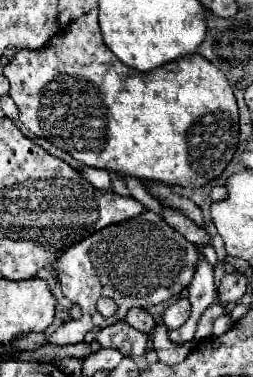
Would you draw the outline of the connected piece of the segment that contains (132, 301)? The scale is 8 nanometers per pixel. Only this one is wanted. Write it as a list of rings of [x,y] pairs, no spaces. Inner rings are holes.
[[[150,210],[136,218],[102,228],[100,232],[68,246],[60,252],[54,270],[58,272],[62,294],[82,308],[82,318],[62,322],[58,326],[58,334],[52,334],[48,342],[54,346],[78,344],[92,330],[92,326],[106,328],[126,318],[126,312],[134,306],[150,308],[170,300],[170,294],[174,296],[188,288],[196,262],[198,248],[168,226],[162,216]],[[100,296],[108,296],[118,302],[118,312],[112,318],[102,318],[96,310],[96,300]]]

